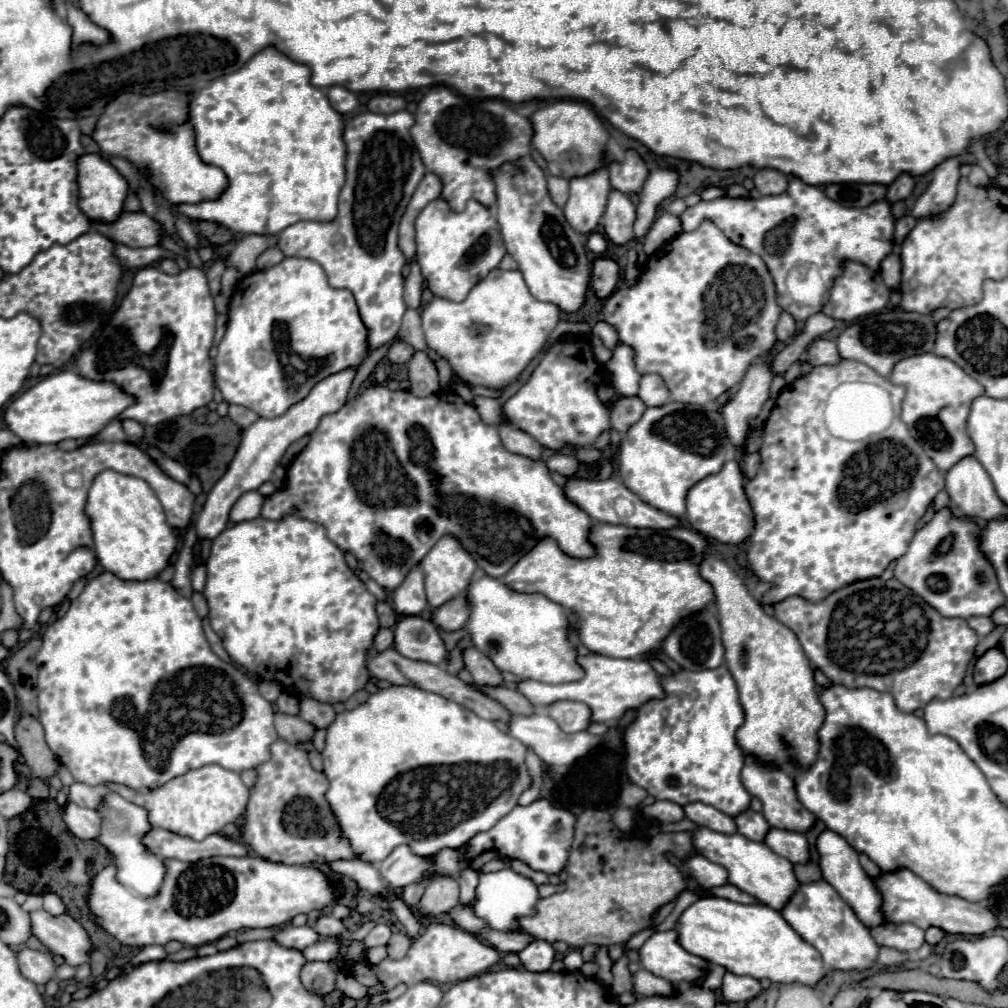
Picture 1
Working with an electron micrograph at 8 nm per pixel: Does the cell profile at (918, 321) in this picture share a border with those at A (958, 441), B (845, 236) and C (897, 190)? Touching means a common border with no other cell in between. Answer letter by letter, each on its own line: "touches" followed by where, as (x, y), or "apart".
A: touches (906, 357)
B: apart
C: apart

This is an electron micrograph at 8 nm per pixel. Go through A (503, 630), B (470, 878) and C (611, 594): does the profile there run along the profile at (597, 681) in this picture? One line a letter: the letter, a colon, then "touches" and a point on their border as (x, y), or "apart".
A: touches (557, 683)
B: apart
C: touches (618, 657)

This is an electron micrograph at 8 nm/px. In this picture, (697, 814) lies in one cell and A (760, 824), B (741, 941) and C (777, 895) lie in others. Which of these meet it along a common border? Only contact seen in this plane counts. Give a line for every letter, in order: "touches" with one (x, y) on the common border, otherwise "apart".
A: touches (735, 824)
B: apart
C: touches (716, 831)

